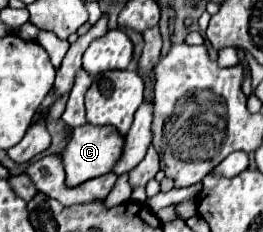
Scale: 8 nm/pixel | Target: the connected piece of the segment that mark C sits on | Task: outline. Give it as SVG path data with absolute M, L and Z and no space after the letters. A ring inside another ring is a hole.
M85 124L85 126L73 128L71 138L69 138L69 142L67 142L67 146L61 154L67 188L69 186L75 188L75 186L83 184L85 180L91 180L91 178L97 178L97 176L103 176L103 174L111 172L111 168L119 160L121 152L123 152L123 136L119 136L117 130L111 128L111 126Z

